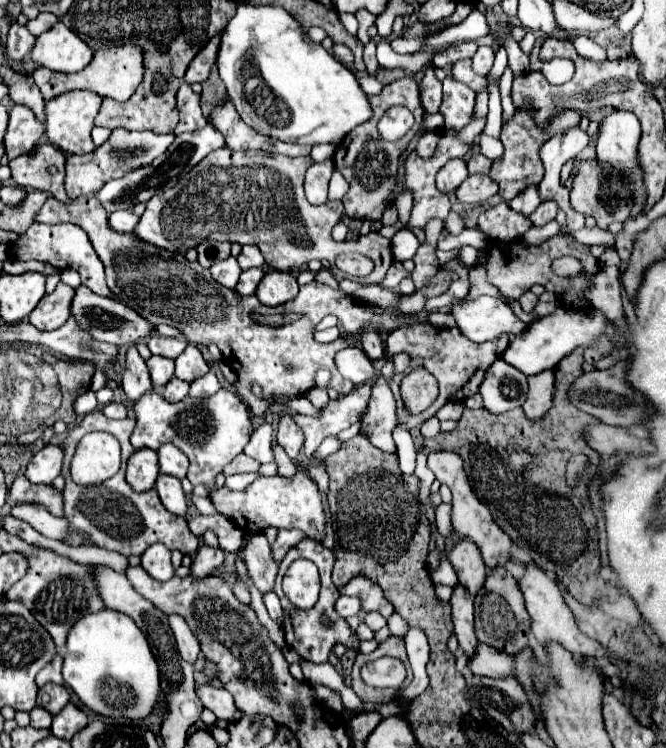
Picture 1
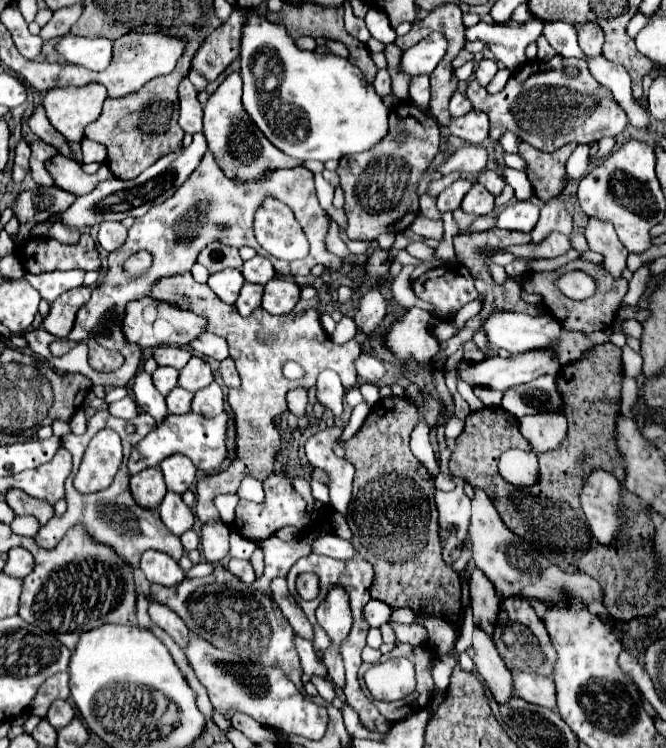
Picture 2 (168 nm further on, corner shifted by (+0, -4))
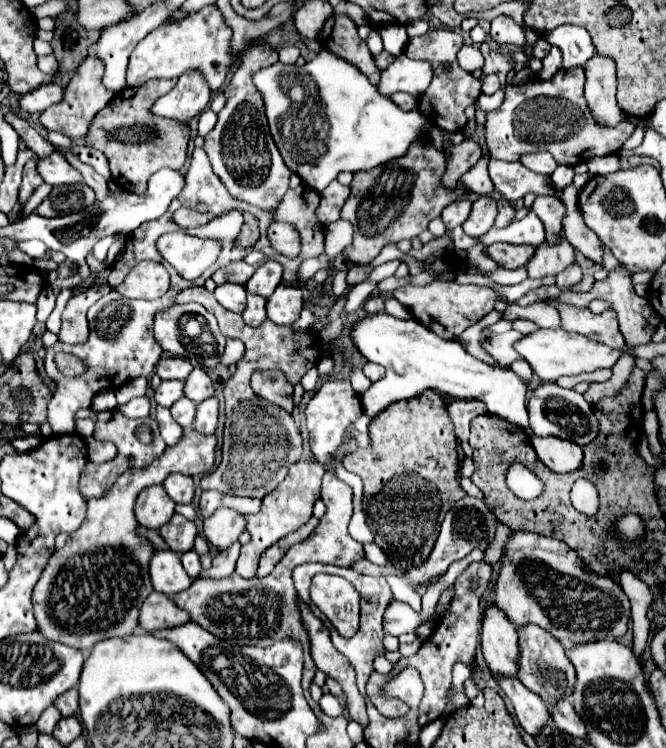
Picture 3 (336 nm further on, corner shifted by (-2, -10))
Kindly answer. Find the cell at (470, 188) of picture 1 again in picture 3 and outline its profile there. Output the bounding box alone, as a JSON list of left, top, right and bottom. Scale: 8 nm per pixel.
[464,196,496,236]

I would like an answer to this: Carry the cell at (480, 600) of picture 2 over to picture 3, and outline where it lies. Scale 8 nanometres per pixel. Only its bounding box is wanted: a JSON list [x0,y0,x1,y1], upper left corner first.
[480,604,518,676]

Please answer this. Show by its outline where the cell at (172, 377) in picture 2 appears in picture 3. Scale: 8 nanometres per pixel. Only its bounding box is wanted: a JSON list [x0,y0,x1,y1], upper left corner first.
[154,380,184,408]

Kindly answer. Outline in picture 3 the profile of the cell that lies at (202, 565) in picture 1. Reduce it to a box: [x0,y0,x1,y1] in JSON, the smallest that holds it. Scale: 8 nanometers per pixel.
[204,508,246,550]

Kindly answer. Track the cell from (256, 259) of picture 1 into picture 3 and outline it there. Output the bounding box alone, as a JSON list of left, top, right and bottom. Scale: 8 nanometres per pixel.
[246,262,282,298]

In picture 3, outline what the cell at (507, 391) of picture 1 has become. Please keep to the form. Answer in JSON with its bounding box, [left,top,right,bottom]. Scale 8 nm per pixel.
[528,382,598,446]

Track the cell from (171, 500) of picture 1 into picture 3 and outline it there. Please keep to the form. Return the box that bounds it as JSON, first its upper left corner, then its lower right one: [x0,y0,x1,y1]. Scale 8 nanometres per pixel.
[160,514,196,554]

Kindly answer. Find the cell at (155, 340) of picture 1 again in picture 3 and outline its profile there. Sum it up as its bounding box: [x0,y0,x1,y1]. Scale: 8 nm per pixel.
[156,358,192,380]

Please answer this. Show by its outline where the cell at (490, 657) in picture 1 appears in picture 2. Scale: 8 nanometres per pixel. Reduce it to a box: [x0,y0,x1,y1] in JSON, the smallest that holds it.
[512,674,556,710]

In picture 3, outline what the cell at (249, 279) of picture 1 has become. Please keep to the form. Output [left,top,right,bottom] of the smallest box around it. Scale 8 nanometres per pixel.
[242,294,266,326]

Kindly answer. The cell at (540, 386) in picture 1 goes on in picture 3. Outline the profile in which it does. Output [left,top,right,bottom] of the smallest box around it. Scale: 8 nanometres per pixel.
[530,434,582,474]

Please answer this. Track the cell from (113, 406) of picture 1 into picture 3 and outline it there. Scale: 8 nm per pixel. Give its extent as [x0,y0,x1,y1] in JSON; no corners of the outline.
[118,396,150,418]

